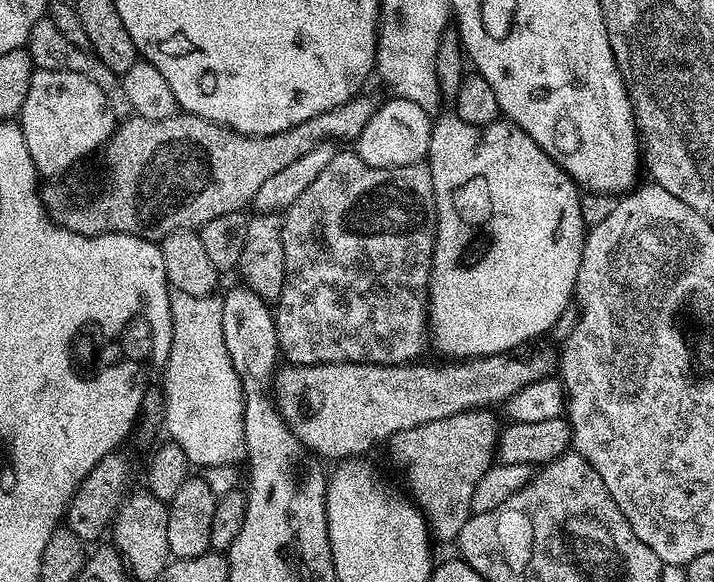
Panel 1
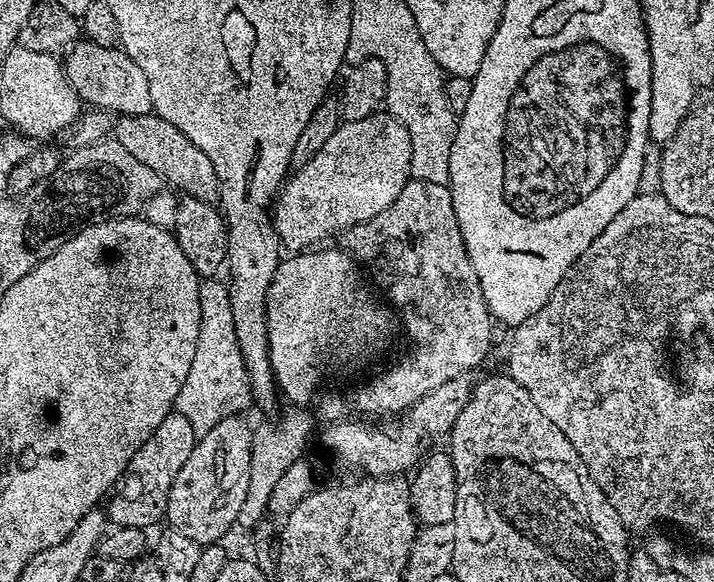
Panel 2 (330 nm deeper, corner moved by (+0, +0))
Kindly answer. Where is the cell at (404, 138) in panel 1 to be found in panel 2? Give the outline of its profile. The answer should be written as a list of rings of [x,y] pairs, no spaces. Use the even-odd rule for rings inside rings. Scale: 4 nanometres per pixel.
[[[377,114],[341,123],[322,150],[279,193],[274,219],[281,245],[289,253],[299,254],[372,220],[402,194],[411,170],[410,134],[393,116]]]

